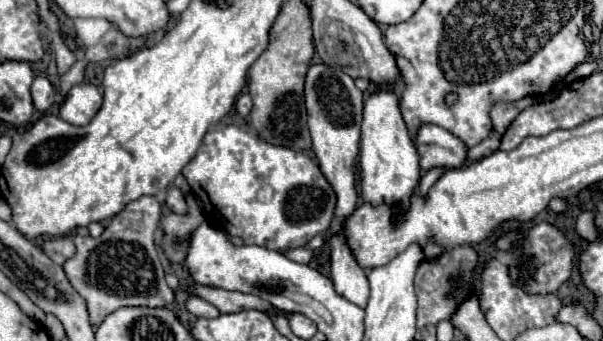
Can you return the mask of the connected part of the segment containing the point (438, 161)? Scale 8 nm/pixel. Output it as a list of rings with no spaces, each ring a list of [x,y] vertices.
[[[421,124],[415,134],[415,148],[422,171],[431,168],[461,168],[469,148],[461,138],[437,124]]]

